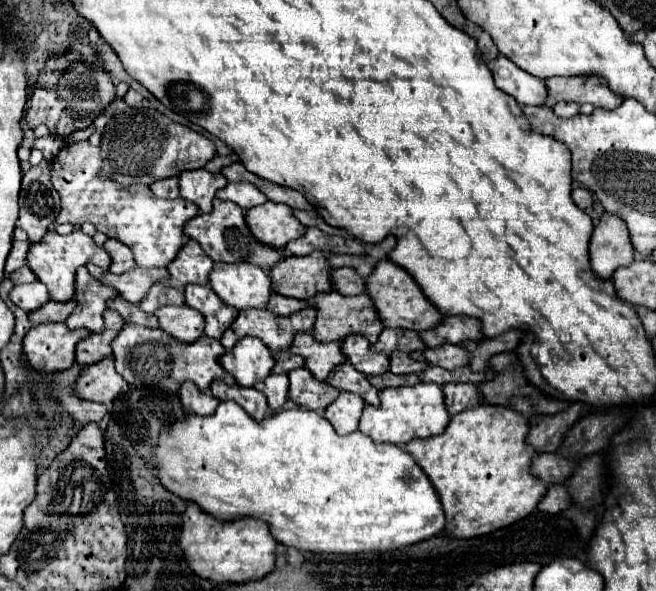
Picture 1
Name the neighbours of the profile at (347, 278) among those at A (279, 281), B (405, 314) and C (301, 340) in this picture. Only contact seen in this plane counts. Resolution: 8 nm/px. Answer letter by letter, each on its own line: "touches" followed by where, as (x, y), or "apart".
A: touches (330, 280)
B: touches (364, 285)
C: apart

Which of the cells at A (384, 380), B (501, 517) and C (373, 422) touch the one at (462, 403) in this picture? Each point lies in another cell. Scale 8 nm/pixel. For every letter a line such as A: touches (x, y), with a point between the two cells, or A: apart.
A: apart
B: touches (465, 408)
C: touches (444, 401)

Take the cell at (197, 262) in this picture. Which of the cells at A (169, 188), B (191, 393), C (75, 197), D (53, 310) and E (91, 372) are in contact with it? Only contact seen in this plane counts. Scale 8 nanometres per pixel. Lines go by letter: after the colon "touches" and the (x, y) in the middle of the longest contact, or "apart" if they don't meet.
A: apart
B: apart
C: touches (176, 254)
D: apart
E: apart

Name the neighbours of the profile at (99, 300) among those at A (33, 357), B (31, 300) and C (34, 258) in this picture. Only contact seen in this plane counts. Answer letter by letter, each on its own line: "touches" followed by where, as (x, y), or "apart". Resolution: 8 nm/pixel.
A: touches (75, 328)
B: apart
C: touches (74, 279)

